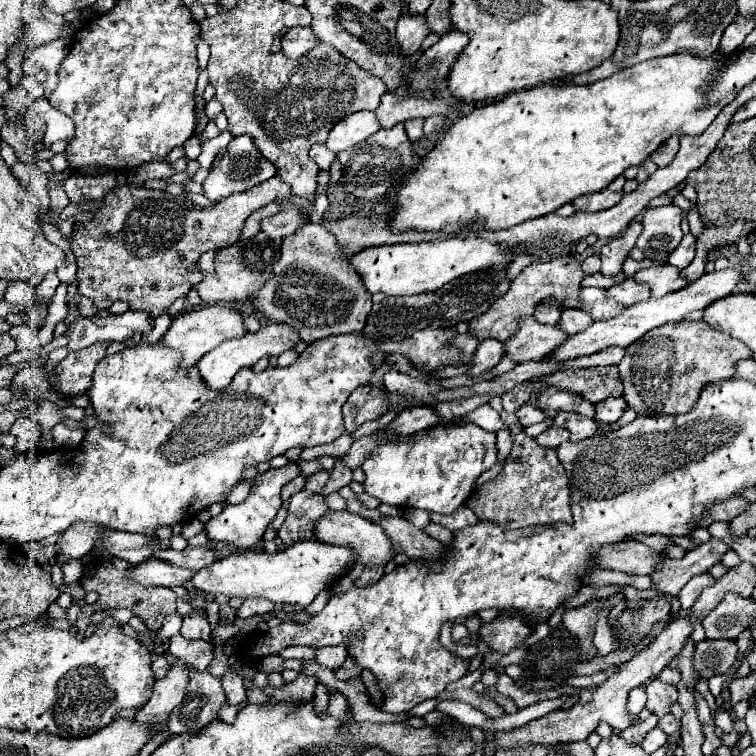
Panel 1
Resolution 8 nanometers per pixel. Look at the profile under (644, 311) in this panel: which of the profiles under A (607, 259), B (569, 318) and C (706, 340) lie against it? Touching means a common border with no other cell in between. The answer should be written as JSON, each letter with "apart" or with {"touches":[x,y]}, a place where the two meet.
{"A":"apart","B":{"touches":[581,331]},"C":{"touches":[652,329]}}

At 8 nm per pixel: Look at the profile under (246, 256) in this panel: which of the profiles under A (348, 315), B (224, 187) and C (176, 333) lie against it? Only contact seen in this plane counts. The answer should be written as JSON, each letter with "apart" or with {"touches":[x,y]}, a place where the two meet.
{"A":{"touches":[272,271]},"B":"apart","C":{"touches":[216,304]}}

